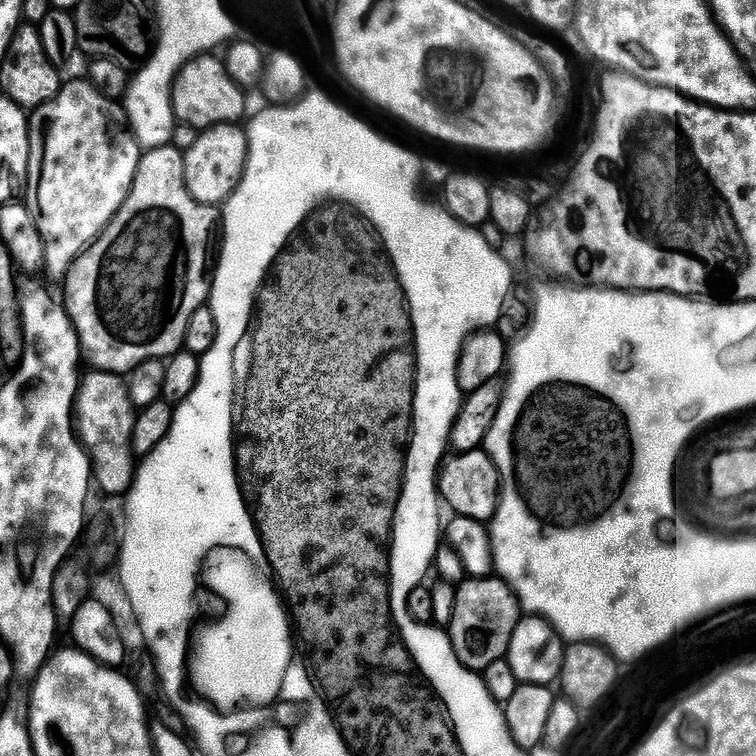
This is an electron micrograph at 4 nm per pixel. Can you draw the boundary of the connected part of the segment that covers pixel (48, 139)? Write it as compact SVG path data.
M84 80L67 81L52 101L34 112L44 120L44 132L35 133L28 167L36 170L40 164L34 215L44 239L43 271L52 280L63 281L78 257L120 215L142 155L123 107Z

